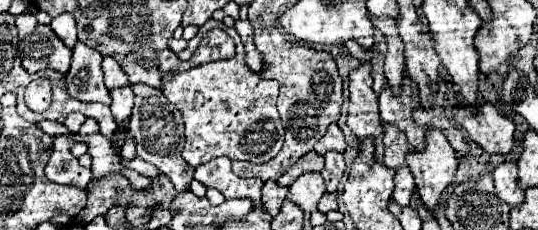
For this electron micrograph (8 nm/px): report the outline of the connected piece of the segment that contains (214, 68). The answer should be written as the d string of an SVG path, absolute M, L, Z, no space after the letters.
M209 19L199 28L197 35L188 41L186 49L177 56L182 61L187 61L199 46L206 32L219 27L225 29L229 37L233 37L237 45L237 53L233 59L205 63L195 69L165 75L161 91L163 95L181 111L185 123L185 147L183 159L191 167L199 167L211 159L225 156L237 161L249 163L267 163L273 159L283 147L283 125L275 107L279 87L277 81L263 79L261 75L253 73L245 63L245 47L233 27L223 25L221 21Z

